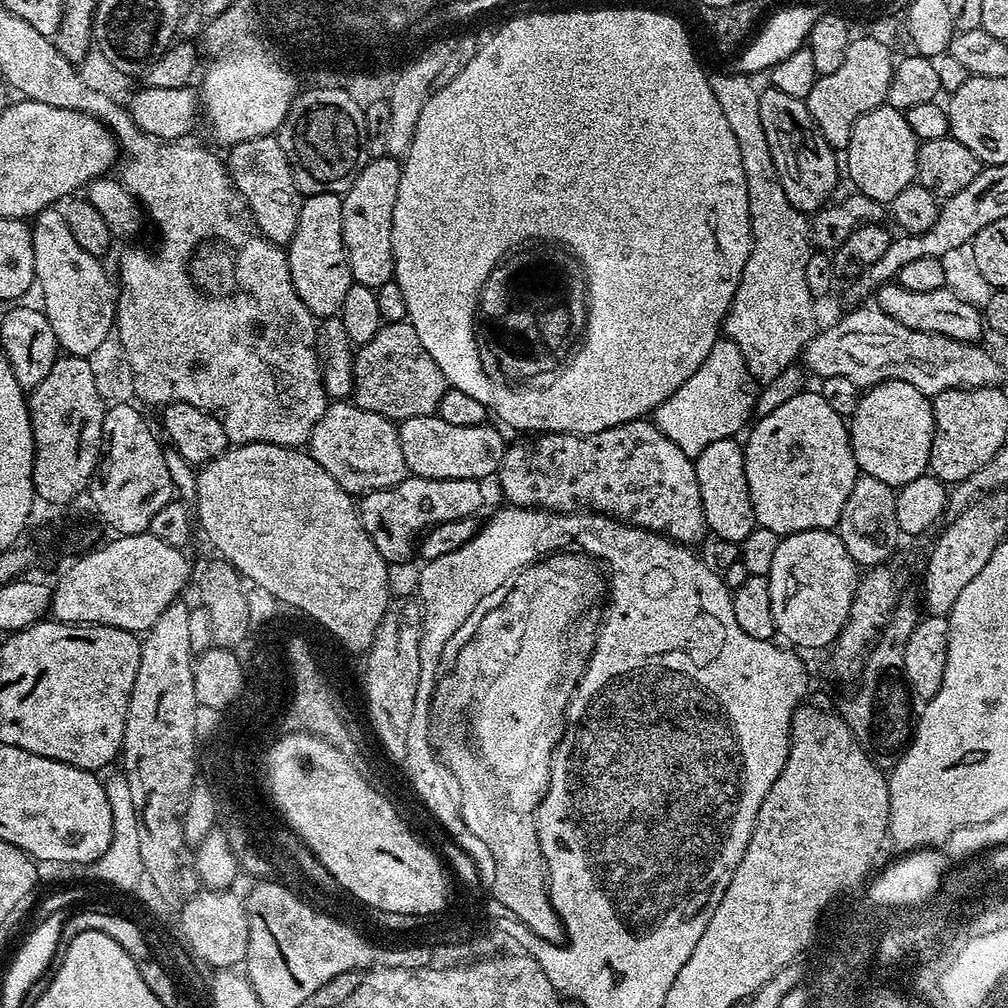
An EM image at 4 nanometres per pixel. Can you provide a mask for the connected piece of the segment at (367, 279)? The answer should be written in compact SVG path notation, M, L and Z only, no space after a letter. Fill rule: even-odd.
M387 154L369 159L342 196L342 234L348 265L353 281L367 288L378 289L394 276L392 223L401 167L399 159Z

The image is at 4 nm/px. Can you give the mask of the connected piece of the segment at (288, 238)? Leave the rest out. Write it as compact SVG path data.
M275 135L247 140L241 144L231 145L229 156L226 156L228 175L232 178L232 187L248 203L252 216L256 219L255 227L261 236L272 243L287 246L294 238L298 226L300 201L302 195L295 184L290 162L282 150Z

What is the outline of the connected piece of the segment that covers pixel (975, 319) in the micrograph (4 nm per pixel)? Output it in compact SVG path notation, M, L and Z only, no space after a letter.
M893 282L883 284L874 293L875 303L881 308L886 315L894 318L898 322L902 322L902 326L910 326L910 330L918 330L919 332L933 332L939 336L945 336L951 340L957 340L963 344L970 344L979 341L980 335L985 335L986 325L984 317L979 307L975 308L968 300L963 300L956 292L951 292L951 287L935 288L934 290L926 290L925 292L910 292L900 287L899 283Z

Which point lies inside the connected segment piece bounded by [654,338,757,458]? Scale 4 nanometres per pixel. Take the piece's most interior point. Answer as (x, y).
(712, 404)

